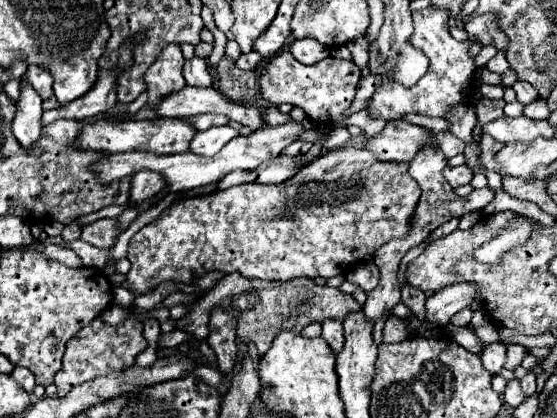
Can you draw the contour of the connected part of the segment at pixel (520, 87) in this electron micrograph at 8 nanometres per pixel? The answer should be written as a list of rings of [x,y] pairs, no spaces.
[[[517,81],[513,85],[513,89],[517,93],[517,101],[523,103],[523,105],[527,105],[527,103],[531,103],[531,101],[537,99],[537,91],[529,83],[525,83],[525,81]]]

